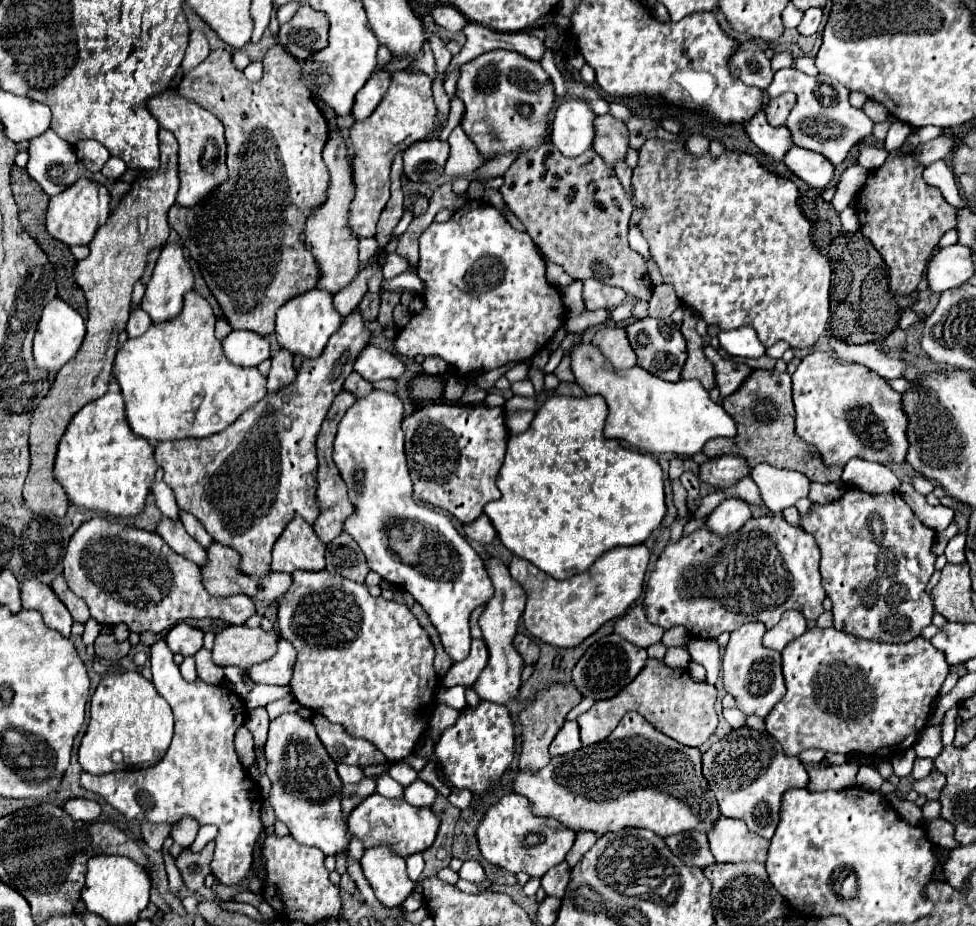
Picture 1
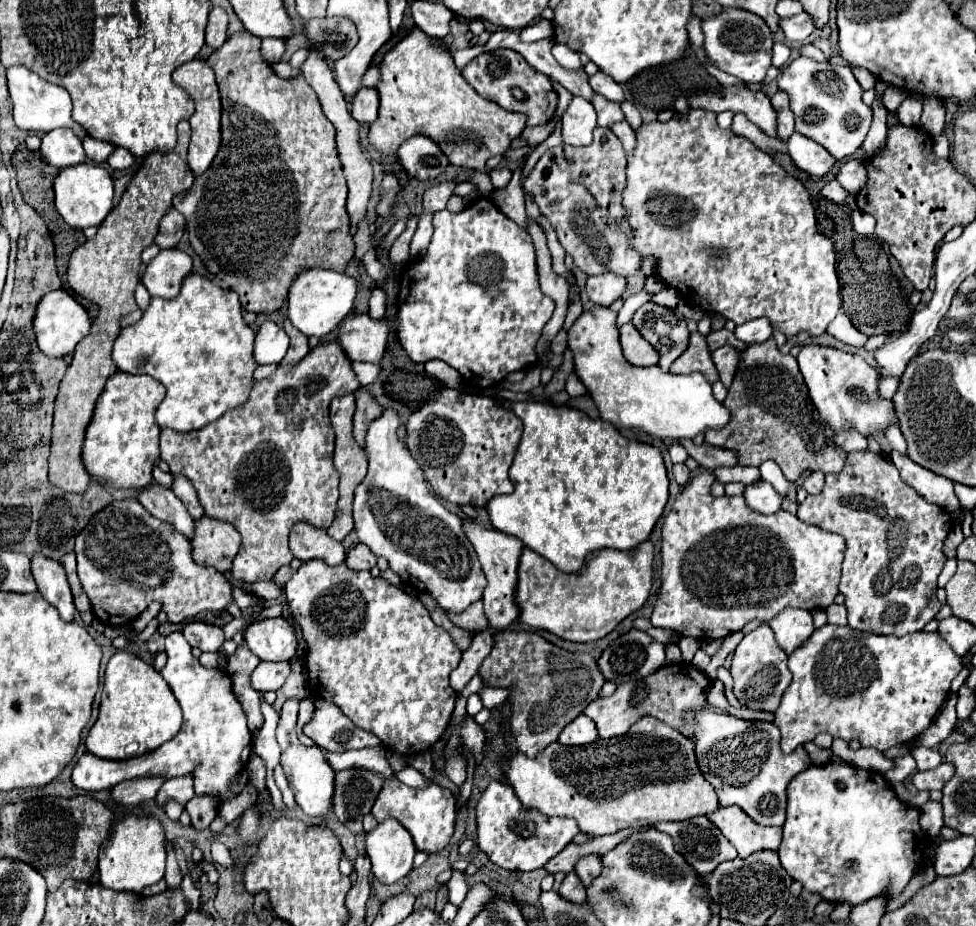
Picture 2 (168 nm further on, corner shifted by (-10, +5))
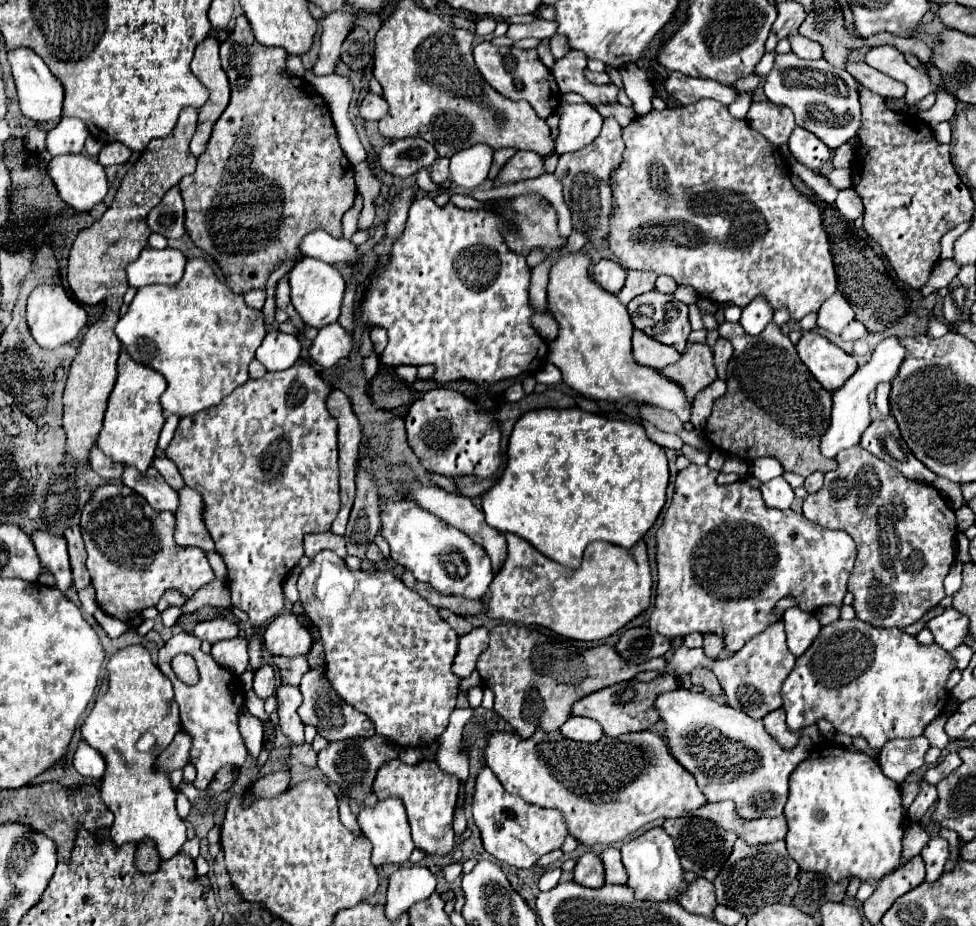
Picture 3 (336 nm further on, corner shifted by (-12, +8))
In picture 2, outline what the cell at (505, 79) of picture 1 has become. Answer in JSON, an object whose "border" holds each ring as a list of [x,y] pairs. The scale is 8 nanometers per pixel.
{"border":[[[497,49],[487,51],[463,67],[463,77],[467,83],[485,99],[497,103],[507,111],[517,111],[527,115],[527,125],[547,123],[557,109],[557,93],[551,87],[551,79],[535,71],[517,51]]]}

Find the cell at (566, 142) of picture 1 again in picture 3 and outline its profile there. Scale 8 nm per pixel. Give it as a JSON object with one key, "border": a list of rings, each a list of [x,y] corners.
{"border":[[[561,104],[557,114],[561,116],[559,122],[559,136],[555,138],[555,152],[575,152],[583,146],[591,144],[599,132],[603,118],[591,104]]]}

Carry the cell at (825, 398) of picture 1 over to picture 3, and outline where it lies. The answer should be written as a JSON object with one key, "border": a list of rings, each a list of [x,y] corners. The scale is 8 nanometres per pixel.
{"border":[[[803,332],[795,348],[815,380],[831,394],[837,392],[857,370],[857,362],[851,354],[843,352],[817,332]]]}

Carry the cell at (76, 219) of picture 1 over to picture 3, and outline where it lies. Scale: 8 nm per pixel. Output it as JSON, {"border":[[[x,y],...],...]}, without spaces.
{"border":[[[87,154],[55,156],[47,172],[63,202],[77,212],[91,212],[109,190],[105,168]]]}

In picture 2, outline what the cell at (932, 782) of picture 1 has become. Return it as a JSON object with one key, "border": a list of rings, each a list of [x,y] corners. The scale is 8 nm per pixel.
{"border":[[[941,763],[939,767],[935,769],[929,769],[929,771],[919,771],[913,775],[913,785],[917,789],[925,789],[925,791],[931,791],[931,789],[943,789],[945,783],[953,777],[955,773],[955,767],[951,763]]]}

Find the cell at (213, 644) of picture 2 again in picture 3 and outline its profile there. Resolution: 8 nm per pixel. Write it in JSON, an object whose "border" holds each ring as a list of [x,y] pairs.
{"border":[[[223,618],[209,620],[209,622],[199,622],[195,626],[195,630],[193,630],[193,634],[199,640],[207,640],[211,644],[221,642],[221,640],[229,640],[229,638],[235,638],[237,632],[239,632],[239,626],[235,622],[229,622],[229,620],[223,620]]]}

